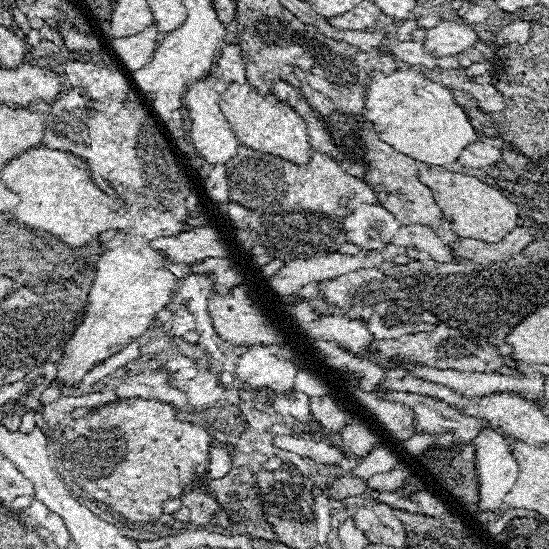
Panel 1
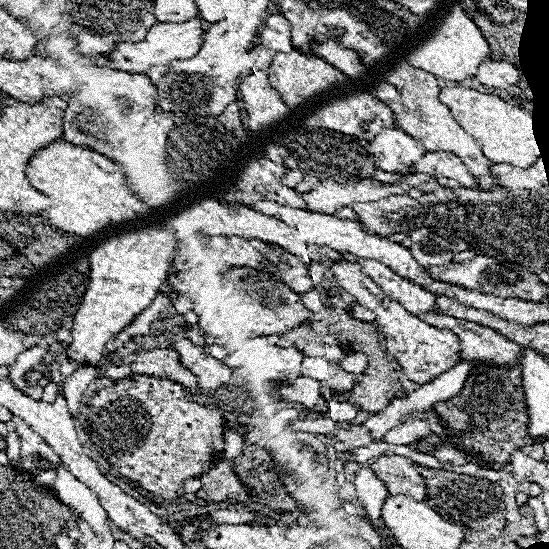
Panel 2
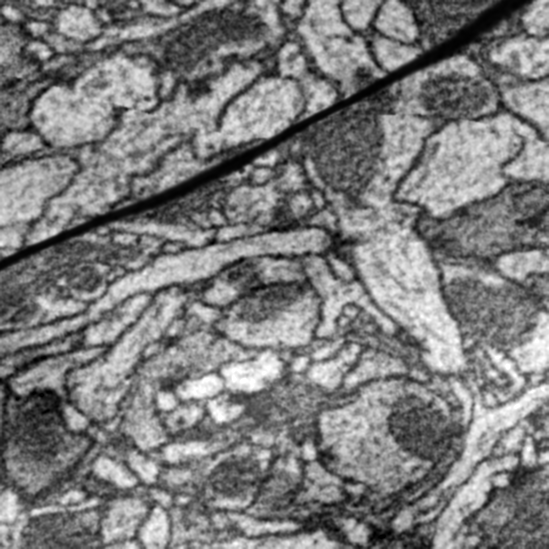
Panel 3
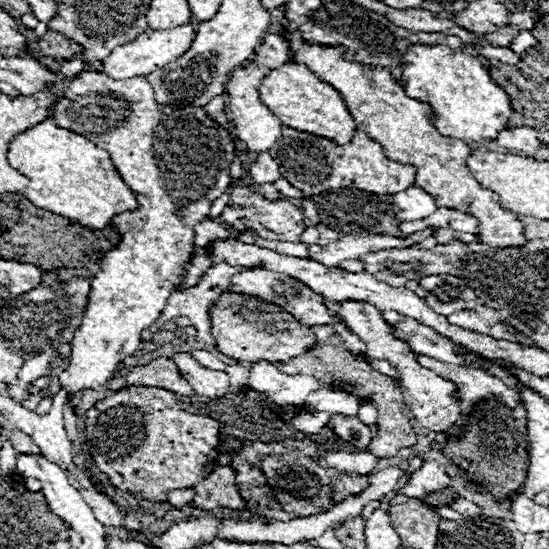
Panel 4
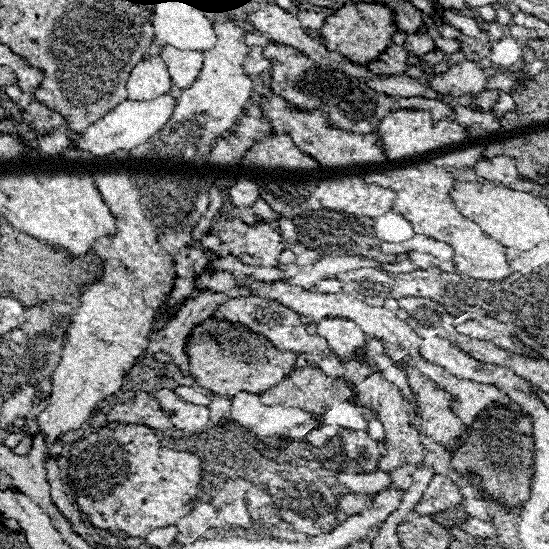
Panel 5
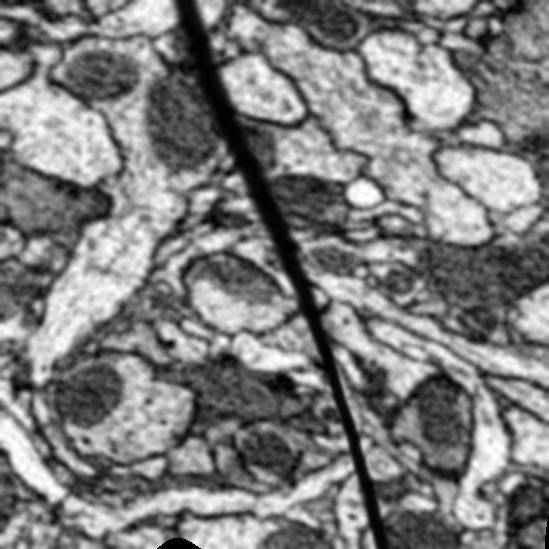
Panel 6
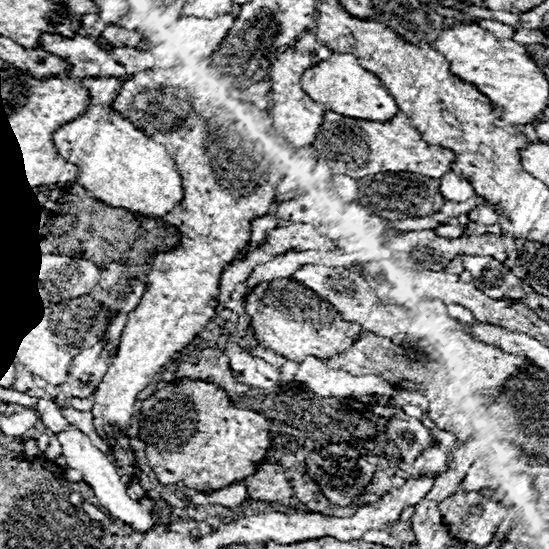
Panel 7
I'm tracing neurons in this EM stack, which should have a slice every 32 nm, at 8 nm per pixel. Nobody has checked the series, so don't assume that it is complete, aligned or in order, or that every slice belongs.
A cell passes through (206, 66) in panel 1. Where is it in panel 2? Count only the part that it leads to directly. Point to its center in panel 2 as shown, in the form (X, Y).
(204, 86)

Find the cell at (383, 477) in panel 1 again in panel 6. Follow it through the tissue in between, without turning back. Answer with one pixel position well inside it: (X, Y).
(378, 467)

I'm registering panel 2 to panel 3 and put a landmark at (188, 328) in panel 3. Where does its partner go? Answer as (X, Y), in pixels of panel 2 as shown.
(329, 295)

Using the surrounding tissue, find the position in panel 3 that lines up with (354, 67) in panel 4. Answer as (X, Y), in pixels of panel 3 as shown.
(210, 79)

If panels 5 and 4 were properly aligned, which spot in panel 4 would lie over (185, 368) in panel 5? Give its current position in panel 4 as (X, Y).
(205, 333)

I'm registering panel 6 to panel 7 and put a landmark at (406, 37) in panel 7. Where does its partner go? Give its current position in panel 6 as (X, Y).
(325, 39)

